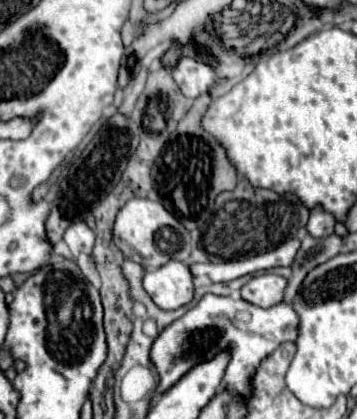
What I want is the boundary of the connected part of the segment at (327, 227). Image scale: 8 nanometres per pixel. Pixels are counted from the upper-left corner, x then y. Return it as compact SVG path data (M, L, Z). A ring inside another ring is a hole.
M315 208L315 212L311 212L309 216L307 232L313 238L323 238L333 234L333 226L335 226L335 218L329 212L319 212L319 208Z

